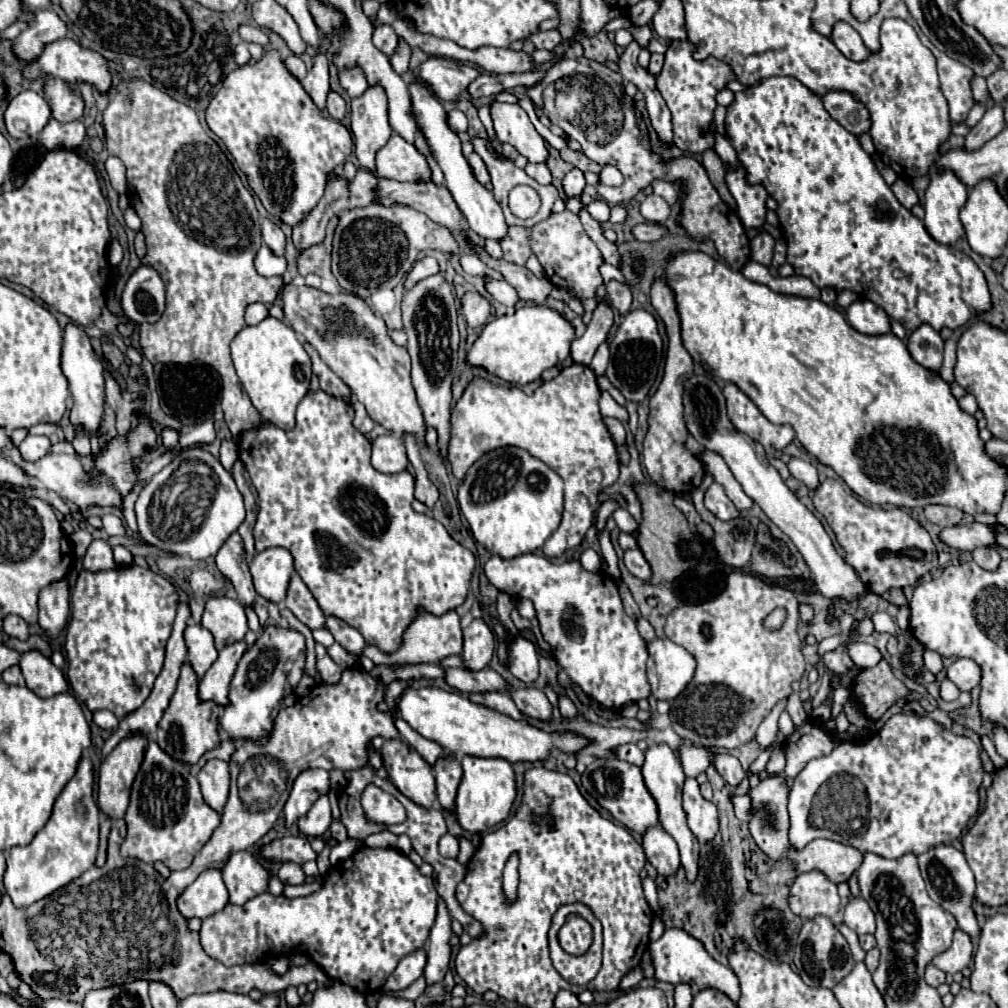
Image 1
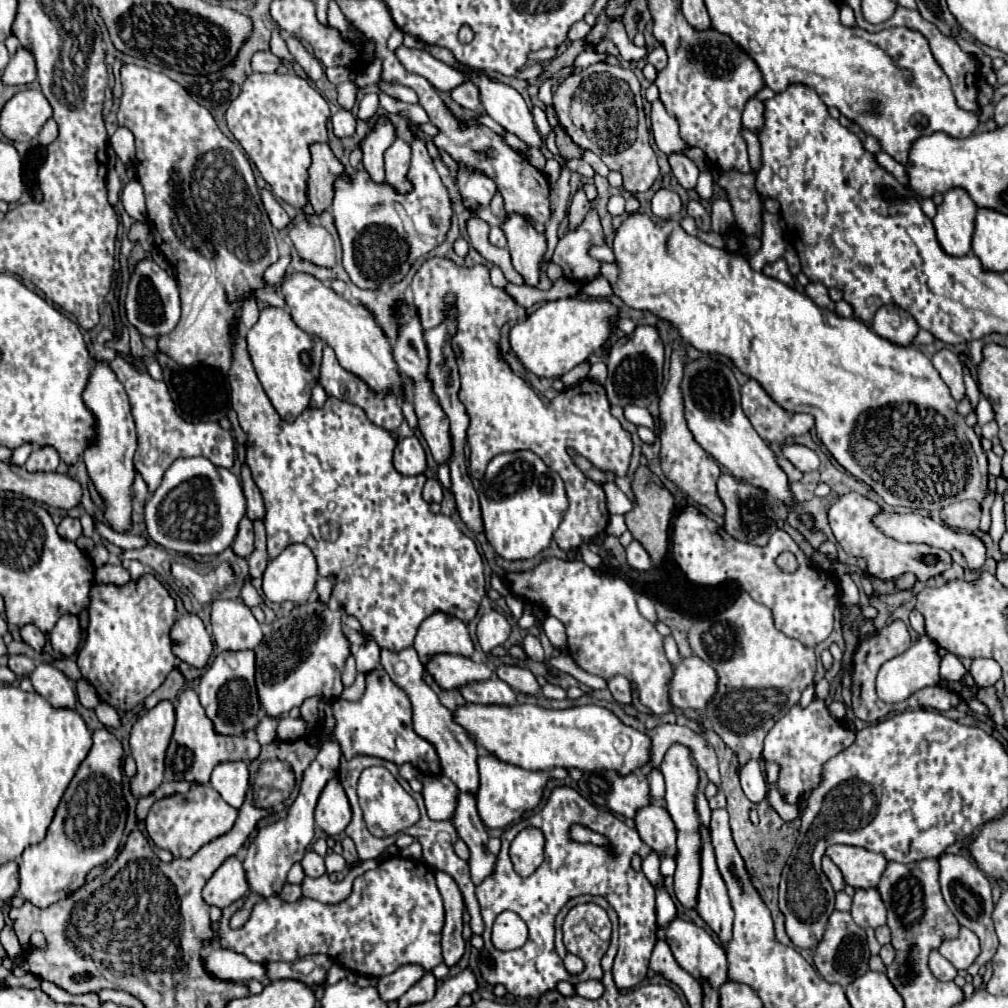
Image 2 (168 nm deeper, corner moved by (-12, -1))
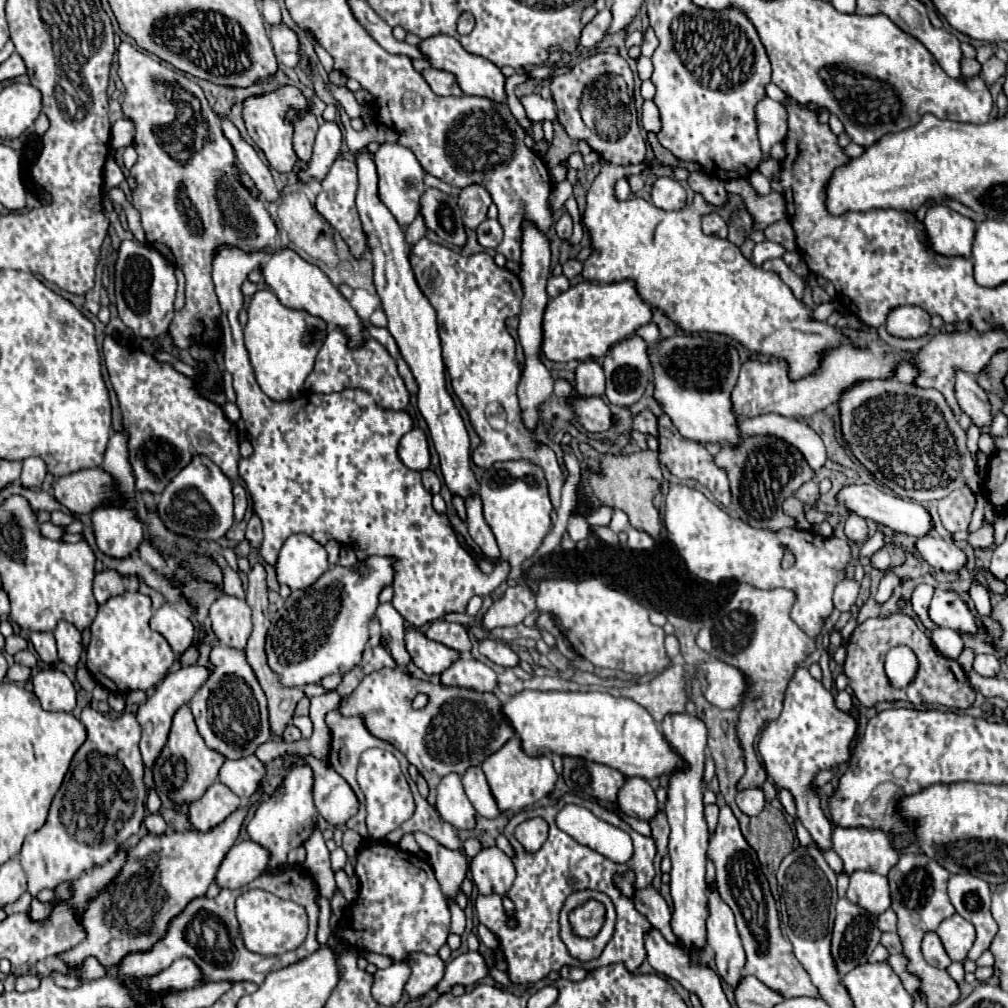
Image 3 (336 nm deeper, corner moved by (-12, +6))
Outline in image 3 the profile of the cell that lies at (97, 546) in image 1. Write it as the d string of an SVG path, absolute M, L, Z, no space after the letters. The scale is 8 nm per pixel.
M103 570L103 572L95 574L93 596L95 596L97 604L105 604L111 596L117 596L123 592L125 592L123 578L115 570Z

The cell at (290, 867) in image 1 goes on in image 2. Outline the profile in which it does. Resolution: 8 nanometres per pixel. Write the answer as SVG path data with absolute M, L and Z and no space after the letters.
M313 851L305 853L305 857L301 859L301 867L303 867L303 871L305 871L307 877L321 877L321 875L325 875L323 857L317 855L317 853L313 853Z

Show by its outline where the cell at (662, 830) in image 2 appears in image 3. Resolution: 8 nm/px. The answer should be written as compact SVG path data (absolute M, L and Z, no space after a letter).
M625 776L625 782L617 792L617 806L631 818L641 820L651 820L659 812L655 792L643 778Z

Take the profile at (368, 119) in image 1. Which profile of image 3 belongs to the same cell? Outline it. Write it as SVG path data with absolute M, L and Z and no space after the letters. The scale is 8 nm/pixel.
M361 154L357 160L359 168L359 190L357 190L357 210L361 216L363 232L367 236L369 254L373 256L373 272L375 272L375 288L381 300L381 308L387 314L389 326L387 330L393 334L403 360L409 364L417 384L419 384L419 410L429 426L431 438L435 442L435 450L441 460L441 472L445 484L449 486L453 496L467 500L469 496L479 492L477 478L471 470L469 460L469 436L463 424L459 410L453 404L445 388L445 366L441 358L441 338L437 332L437 314L421 288L417 286L413 268L409 264L409 256L405 250L405 234L393 214L385 208L377 194L377 170L371 154Z

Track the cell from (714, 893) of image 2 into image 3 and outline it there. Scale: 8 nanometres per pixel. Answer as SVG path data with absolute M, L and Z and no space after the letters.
M717 890L709 894L709 918L707 918L707 944L715 950L715 962L719 976L737 988L743 978L745 950L735 926L733 912L721 902Z

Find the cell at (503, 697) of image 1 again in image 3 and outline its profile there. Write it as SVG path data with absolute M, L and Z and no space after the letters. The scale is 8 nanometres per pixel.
M457 658L441 672L441 684L473 688L477 692L493 692L497 688L497 674L475 658Z

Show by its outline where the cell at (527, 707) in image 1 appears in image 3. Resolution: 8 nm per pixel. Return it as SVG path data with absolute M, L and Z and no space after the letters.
M493 638L479 640L479 652L483 656L487 656L491 662L505 666L505 668L519 664L519 656L505 642L499 642L499 640L493 640Z

